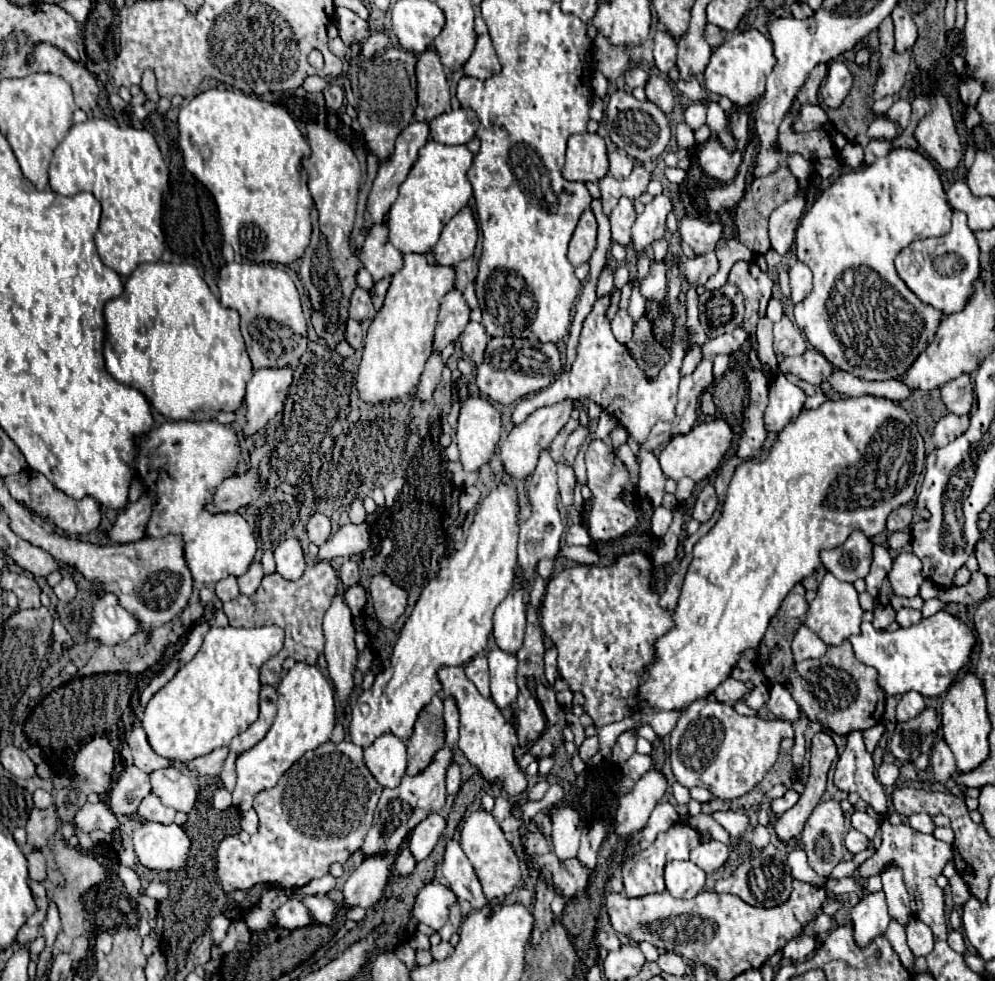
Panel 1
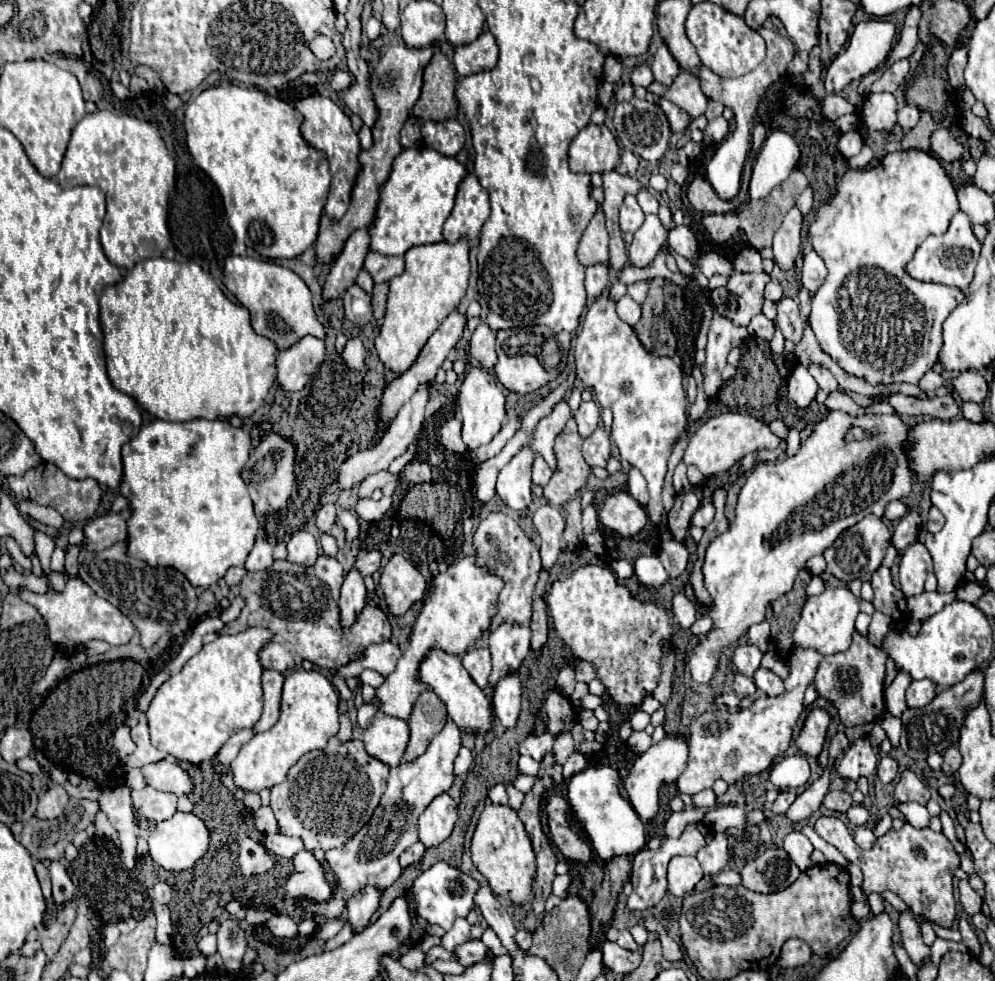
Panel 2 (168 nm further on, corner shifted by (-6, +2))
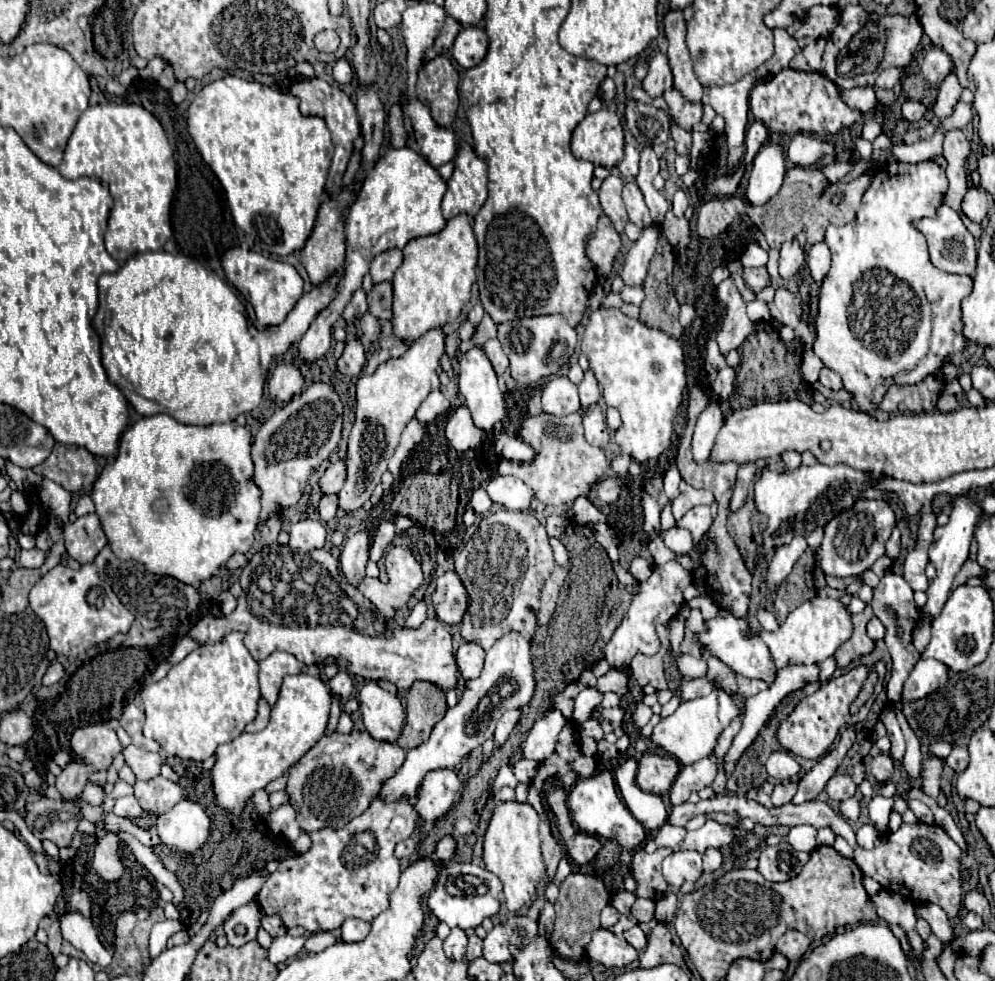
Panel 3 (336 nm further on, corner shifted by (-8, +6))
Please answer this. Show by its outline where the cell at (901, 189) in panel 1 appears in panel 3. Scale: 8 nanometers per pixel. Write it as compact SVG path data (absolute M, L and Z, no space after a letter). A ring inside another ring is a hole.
M921 161L921 163L889 163L887 167L875 171L875 177L873 177L873 183L871 187L865 191L863 199L861 199L861 207L857 211L857 217L855 221L843 225L843 227L835 227L835 225L829 225L827 227L827 235L825 235L825 243L829 245L831 249L831 255L833 255L833 261L831 261L831 271L827 273L827 277L823 279L823 285L821 285L821 295L819 295L819 315L817 315L817 321L815 321L815 329L817 329L817 339L813 343L813 351L819 355L819 359L831 369L831 371L837 371L843 379L843 387L845 391L851 393L851 401L857 405L857 411L865 411L867 415L875 415L881 399L885 397L887 389L891 385L913 385L913 383L919 383L923 381L927 375L933 375L941 363L945 361L947 355L957 353L957 351L963 351L963 347L969 343L961 331L961 301L969 295L969 291L973 289L973 281L971 277L967 275L951 275L951 273L945 273L937 267L933 267L933 263L929 261L929 253L927 253L927 241L925 237L915 229L913 221L915 219L921 219L921 217L931 217L935 215L935 209L943 203L943 197L945 197L945 191L947 191L947 177L945 177L945 171L935 165L933 161Z

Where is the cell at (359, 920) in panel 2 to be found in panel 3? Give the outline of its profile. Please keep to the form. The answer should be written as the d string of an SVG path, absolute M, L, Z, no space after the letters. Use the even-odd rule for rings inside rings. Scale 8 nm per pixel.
M347 919L341 927L341 941L343 943L357 943L369 935L371 923L361 919Z

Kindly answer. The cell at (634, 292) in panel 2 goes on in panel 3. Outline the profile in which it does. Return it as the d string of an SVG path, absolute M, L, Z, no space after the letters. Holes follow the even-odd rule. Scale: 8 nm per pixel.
M623 287L621 291L621 299L623 303L633 303L633 305L639 305L643 301L643 289L641 287Z

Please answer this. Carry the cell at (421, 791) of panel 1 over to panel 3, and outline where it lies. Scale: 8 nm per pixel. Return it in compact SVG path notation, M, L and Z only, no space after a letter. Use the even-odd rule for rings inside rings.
M405 797L393 803L375 799L357 819L351 819L345 827L323 827L321 831L313 831L311 849L307 853L283 859L279 867L269 875L269 879L259 891L259 905L267 915L279 915L285 927L301 925L309 933L335 931L349 917L373 921L381 911L389 907L387 893L391 893L399 883L401 873L399 859L393 855L393 849L399 841L409 839L413 831L415 831L415 797Z

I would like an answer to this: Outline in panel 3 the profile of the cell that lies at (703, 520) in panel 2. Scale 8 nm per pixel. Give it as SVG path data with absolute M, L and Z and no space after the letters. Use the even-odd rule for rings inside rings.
M707 505L693 507L693 509L689 509L681 519L675 521L677 527L691 531L695 543L699 543L699 541L703 539L703 535L709 531L711 523L713 523L713 517L711 517L711 509L709 509Z

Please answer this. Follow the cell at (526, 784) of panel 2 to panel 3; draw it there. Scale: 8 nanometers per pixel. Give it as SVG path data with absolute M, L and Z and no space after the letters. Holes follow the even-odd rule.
M503 765L503 767L499 769L495 781L493 781L493 787L491 787L489 799L491 799L501 787L515 787L517 783L519 783L519 781L517 781L515 775L513 775L513 767L511 767L511 765Z

